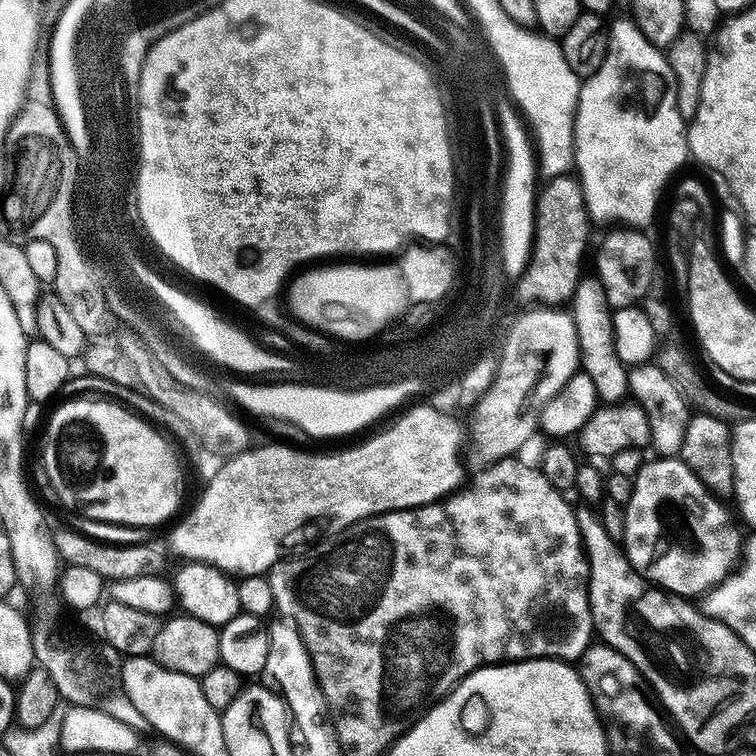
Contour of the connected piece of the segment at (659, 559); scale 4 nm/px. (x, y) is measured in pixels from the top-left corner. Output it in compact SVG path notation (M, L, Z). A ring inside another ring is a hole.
M652 458L643 464L636 471L634 477L634 494L630 494L630 502L623 505L624 519L622 525L624 527L624 539L622 541L622 551L628 557L628 561L632 563L632 569L640 575L649 585L655 586L665 593L671 594L676 598L692 598L688 596L699 597L701 594L707 593L716 587L721 580L733 569L734 556L732 560L732 544L728 541L728 532L724 527L728 524L728 516L724 513L725 505L720 502L713 503L712 508L712 524L708 521L708 516L704 513L704 496L706 497L706 489L703 483L692 471L684 465L684 461L679 458Z

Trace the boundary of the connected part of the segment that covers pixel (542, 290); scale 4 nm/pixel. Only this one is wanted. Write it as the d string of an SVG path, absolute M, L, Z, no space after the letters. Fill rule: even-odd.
M571 175L554 176L539 189L536 197L536 229L532 256L516 284L516 296L524 306L544 305L548 309L569 303L582 279L580 259L588 244L590 217L584 204L579 179Z

